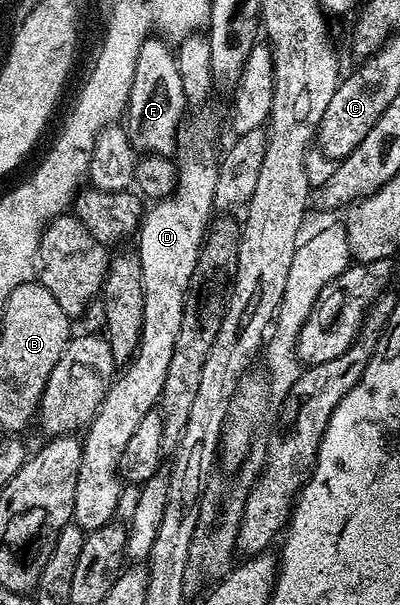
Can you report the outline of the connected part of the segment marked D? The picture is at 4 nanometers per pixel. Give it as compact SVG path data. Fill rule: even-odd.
M197 127L190 137L182 136L179 148L175 154L177 167L177 186L173 194L162 201L154 201L144 210L141 227L135 234L135 252L141 260L143 271L143 327L137 350L133 357L120 370L119 376L110 384L106 397L94 415L88 428L84 430L81 443L81 462L79 463L79 479L75 483L75 507L73 508L72 524L91 534L104 525L110 524L117 514L117 504L121 494L122 478L119 476L119 466L123 447L127 447L135 427L143 420L143 415L154 412L158 408L163 391L163 383L167 379L167 367L171 363L171 355L175 351L175 339L179 336L179 323L183 323L183 311L187 298L191 293L193 272L197 266L197 257L201 254L201 244L206 239L207 230L211 224L211 210L215 195L215 179L219 164L218 150L213 150L209 141L209 133L205 127Z

